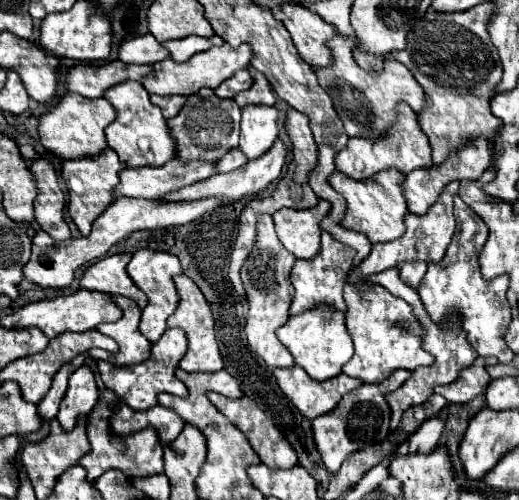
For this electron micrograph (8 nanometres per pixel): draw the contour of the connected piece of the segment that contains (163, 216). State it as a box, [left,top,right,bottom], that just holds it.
[23,197,223,287]

